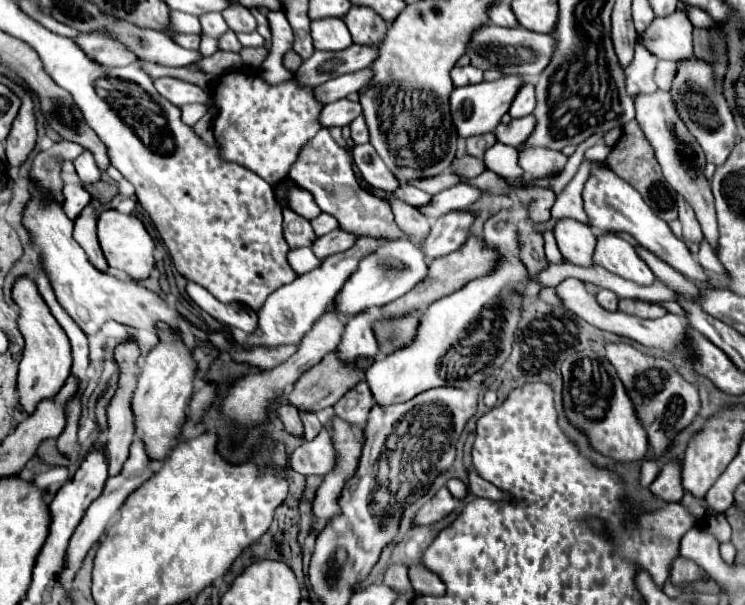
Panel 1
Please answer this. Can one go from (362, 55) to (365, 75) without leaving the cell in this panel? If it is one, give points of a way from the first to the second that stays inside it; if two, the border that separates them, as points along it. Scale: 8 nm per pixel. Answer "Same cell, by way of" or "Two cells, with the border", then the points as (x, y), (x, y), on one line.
Two cells, with the border (312, 89), (343, 74), (350, 74), (370, 68)

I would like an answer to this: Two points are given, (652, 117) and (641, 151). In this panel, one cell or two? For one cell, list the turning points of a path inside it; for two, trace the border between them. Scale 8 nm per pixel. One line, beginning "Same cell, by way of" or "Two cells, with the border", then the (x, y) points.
Two cells, with the border (635, 119), (641, 127), (647, 142), (653, 147), (656, 161), (660, 164), (664, 179), (673, 187), (676, 194)

